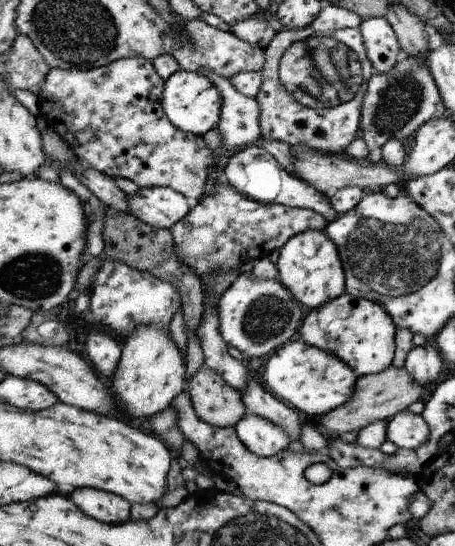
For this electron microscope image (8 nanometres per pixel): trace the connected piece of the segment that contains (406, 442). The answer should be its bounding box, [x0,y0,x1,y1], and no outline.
[386,411,429,450]

